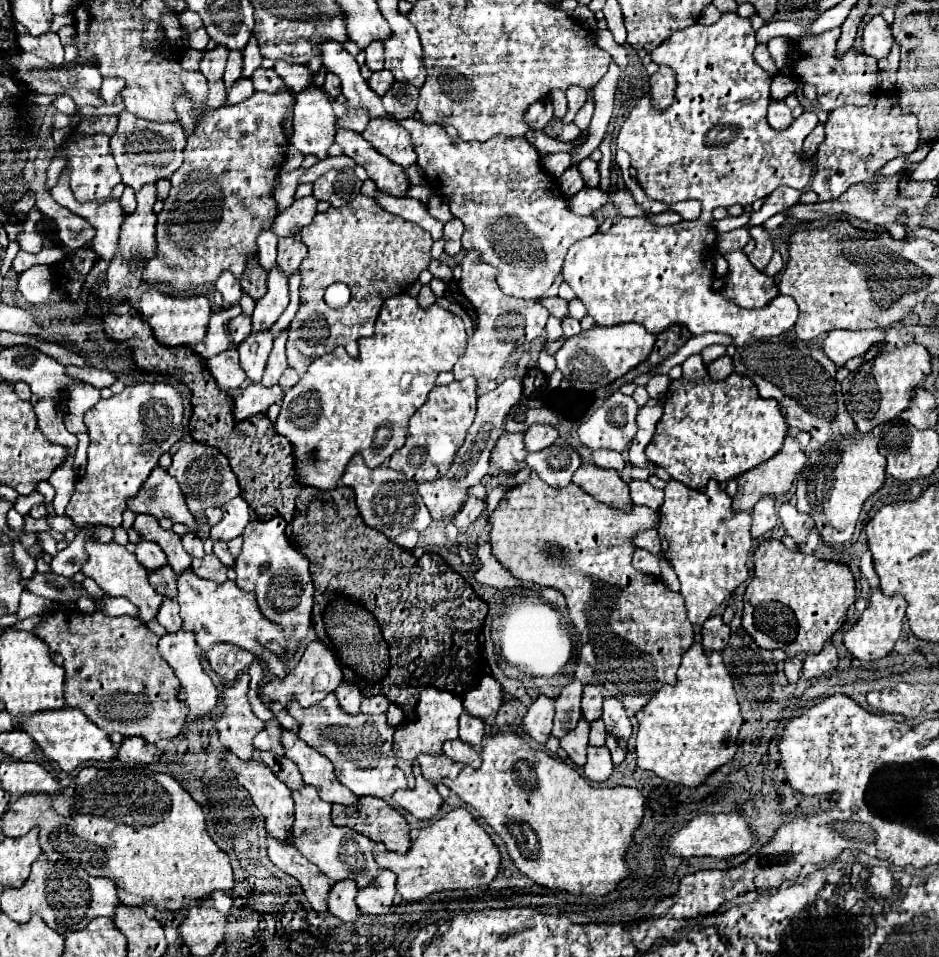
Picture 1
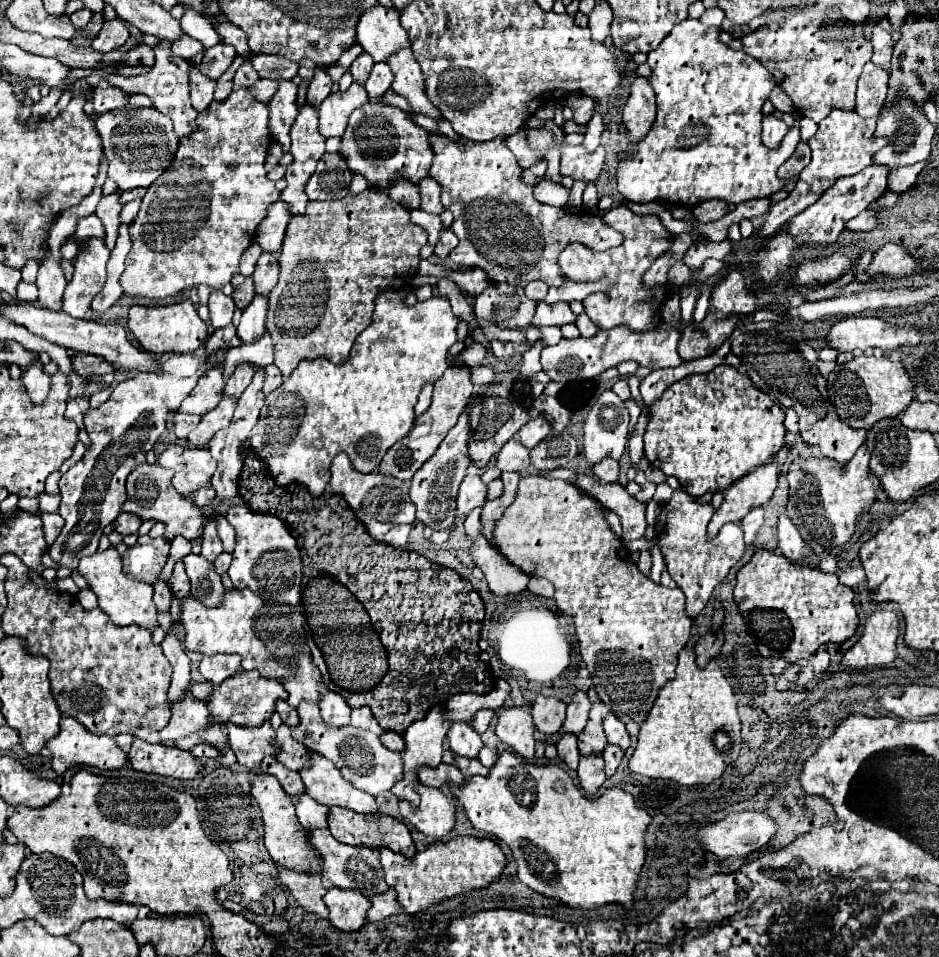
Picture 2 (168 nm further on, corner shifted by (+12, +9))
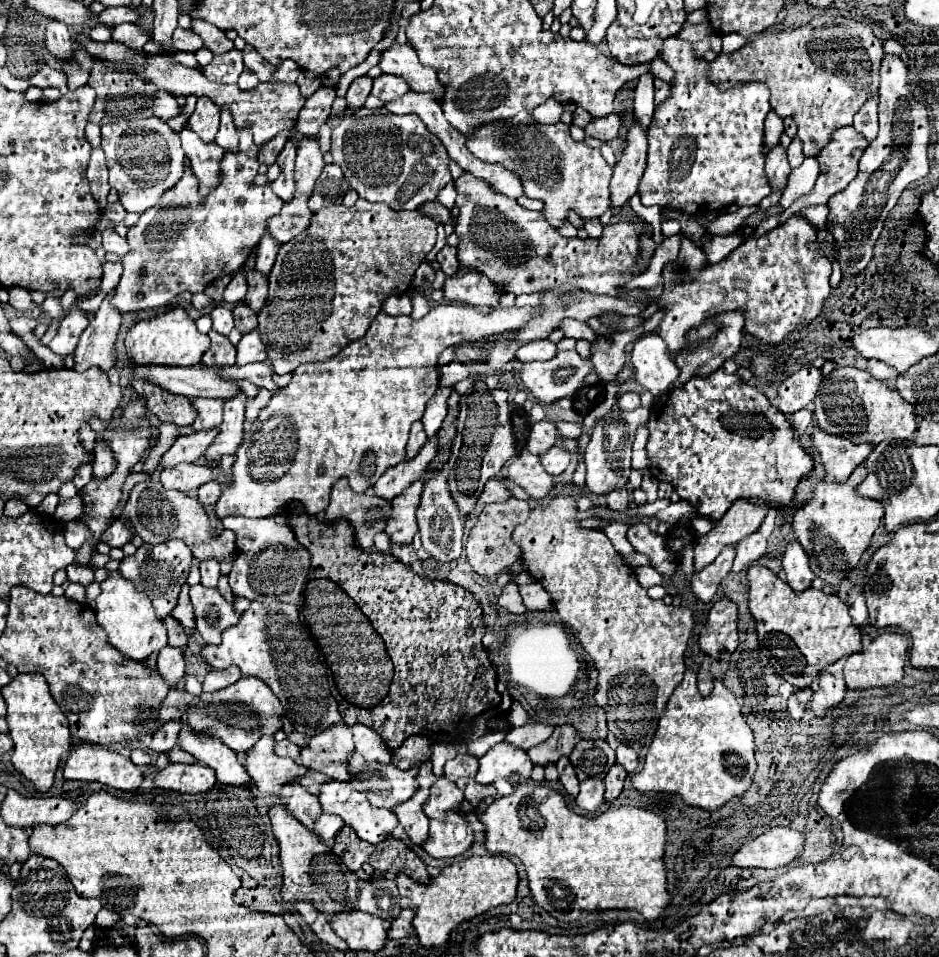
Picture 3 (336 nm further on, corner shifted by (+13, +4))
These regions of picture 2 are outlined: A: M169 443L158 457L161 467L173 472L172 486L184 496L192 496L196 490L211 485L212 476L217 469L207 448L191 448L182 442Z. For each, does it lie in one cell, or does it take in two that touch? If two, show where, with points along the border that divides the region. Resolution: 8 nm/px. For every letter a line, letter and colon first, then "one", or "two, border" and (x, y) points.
A: one

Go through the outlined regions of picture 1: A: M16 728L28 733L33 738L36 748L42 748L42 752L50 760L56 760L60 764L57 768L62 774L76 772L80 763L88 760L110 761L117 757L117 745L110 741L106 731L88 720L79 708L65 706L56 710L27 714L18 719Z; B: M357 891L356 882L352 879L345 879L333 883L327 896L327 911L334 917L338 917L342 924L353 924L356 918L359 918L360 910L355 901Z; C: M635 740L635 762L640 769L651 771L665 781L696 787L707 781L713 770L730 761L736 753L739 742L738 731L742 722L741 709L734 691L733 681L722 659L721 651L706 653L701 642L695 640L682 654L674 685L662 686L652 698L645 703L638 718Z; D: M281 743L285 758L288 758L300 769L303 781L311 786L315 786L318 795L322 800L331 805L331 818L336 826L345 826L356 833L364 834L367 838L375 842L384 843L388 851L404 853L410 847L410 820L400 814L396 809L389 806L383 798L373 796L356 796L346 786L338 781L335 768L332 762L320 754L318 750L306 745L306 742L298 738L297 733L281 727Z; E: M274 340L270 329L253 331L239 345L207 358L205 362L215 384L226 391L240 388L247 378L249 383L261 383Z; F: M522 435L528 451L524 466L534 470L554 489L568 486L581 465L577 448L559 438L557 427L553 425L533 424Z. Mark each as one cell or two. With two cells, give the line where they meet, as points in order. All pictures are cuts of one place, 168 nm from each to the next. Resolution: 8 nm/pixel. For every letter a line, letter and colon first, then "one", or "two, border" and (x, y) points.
A: one
B: one
C: one
D: two, border (359, 797), (355, 805), (331, 805)
E: two, border (236, 346), (238, 363), (247, 377)
F: two, border (559, 438), (535, 452), (528, 453)

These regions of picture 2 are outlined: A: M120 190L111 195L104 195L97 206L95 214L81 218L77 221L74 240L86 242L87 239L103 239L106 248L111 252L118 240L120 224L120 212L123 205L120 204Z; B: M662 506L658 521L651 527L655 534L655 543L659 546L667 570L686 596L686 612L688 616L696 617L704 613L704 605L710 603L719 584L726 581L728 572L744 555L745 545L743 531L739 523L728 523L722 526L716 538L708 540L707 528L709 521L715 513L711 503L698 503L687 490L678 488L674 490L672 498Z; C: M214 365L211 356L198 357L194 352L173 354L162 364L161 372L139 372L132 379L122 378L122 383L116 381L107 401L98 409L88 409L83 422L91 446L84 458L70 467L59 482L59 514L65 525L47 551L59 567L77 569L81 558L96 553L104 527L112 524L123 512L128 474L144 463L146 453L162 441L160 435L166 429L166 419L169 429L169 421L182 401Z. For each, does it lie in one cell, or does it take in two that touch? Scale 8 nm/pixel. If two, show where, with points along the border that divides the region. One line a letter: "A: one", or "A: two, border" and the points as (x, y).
A: two, border (95, 213), (104, 225), (105, 236), (103, 240)
B: one
C: one

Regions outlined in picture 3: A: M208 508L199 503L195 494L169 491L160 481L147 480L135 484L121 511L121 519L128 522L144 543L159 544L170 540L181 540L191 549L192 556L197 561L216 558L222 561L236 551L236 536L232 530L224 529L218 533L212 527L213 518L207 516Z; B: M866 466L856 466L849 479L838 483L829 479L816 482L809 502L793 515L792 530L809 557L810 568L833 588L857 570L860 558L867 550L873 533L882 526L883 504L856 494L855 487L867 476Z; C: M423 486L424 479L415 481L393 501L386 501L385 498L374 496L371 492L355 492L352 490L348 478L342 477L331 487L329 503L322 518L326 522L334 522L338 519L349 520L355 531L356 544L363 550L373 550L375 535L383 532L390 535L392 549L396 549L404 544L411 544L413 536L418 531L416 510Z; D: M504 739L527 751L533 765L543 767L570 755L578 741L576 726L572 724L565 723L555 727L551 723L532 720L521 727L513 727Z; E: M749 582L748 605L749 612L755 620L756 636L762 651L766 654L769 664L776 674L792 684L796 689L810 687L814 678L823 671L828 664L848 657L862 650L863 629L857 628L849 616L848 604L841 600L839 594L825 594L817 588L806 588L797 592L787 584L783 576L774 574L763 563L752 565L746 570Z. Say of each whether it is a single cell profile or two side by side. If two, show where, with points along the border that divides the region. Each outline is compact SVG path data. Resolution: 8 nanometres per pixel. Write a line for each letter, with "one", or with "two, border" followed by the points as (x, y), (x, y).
A: one
B: one
C: two, border (392, 501), (391, 515), (386, 523), (385, 531)
D: two, border (555, 727), (544, 741), (525, 750)
E: one

